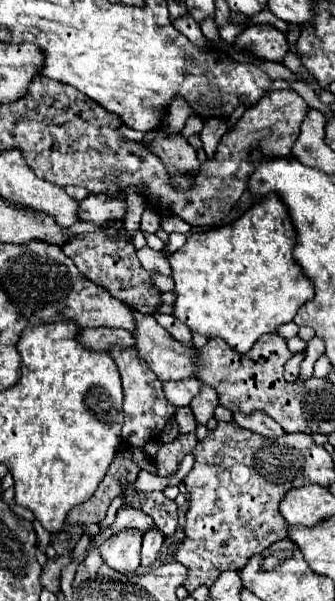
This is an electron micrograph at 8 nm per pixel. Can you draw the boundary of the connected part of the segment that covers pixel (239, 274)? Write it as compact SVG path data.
M269 194L257 200L245 212L245 216L233 222L233 226L225 224L211 232L191 234L185 246L173 256L169 256L177 294L173 316L183 320L193 332L199 332L207 338L223 338L231 348L235 348L241 354L249 352L263 334L275 332L277 326L291 322L297 310L303 304L311 302L311 298L315 296L313 282L293 258L295 238L297 232L293 228L289 210L277 194Z

